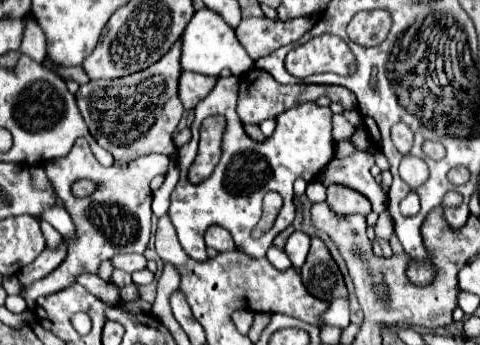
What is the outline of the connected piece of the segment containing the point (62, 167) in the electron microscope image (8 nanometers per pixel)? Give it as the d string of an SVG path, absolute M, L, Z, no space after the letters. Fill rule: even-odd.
M85 144L85 146L73 146L73 150L65 158L45 162L45 172L53 182L61 204L65 206L75 224L75 238L63 238L67 246L67 258L61 262L61 266L55 268L43 280L23 290L23 298L29 310L35 308L37 298L49 296L71 286L77 274L81 272L95 274L103 260L109 260L111 256L123 252L139 252L139 254L145 252L151 236L151 214L153 214L151 212L153 192L149 188L149 182L153 176L163 174L163 170L167 168L167 160L169 158L163 154L149 154L149 156L139 156L127 166L113 164L105 168L97 162L89 144ZM77 180L95 182L95 192L83 198L75 196L71 188Z

